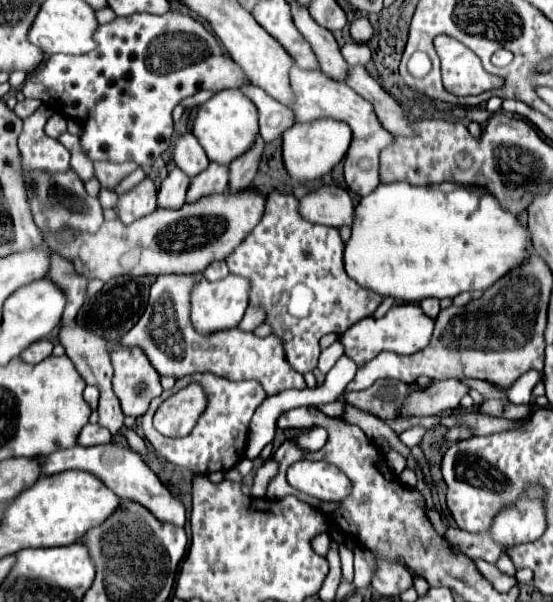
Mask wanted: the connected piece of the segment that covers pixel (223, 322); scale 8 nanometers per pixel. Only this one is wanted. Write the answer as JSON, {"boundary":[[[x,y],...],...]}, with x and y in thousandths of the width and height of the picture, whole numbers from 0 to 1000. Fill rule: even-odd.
{"boundary":[[[414,457],[410,463],[400,463],[392,470],[382,470],[371,460],[363,460],[345,480],[345,537],[349,537],[349,543],[363,556],[425,547],[447,513],[447,480],[450,480],[450,467],[439,460]]]}

